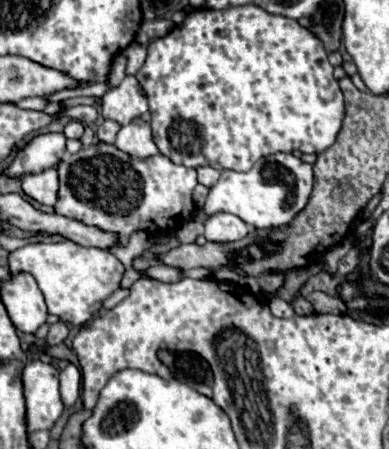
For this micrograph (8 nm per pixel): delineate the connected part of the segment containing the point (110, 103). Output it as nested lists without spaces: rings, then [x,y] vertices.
[[[126,76],[116,88],[102,96],[104,110],[102,116],[116,120],[118,124],[130,124],[134,118],[148,112],[148,100],[140,88],[136,76]]]

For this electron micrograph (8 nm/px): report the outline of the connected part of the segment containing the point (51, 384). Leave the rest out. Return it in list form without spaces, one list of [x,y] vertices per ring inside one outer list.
[[[32,360],[22,372],[26,396],[26,422],[28,432],[50,430],[64,412],[60,398],[58,370],[42,360]]]

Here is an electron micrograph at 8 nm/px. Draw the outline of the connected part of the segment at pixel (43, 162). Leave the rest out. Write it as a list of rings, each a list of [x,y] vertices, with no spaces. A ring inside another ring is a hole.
[[[62,132],[58,134],[40,134],[26,142],[22,150],[16,152],[12,162],[4,168],[6,178],[24,178],[28,174],[44,172],[48,168],[54,168],[66,152],[66,136]]]

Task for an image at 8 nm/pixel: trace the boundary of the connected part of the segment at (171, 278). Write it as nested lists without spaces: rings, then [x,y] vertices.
[[[156,264],[152,268],[146,270],[146,274],[154,280],[160,280],[160,282],[176,282],[176,280],[182,280],[182,272],[172,268],[172,266],[166,266],[166,264]]]

